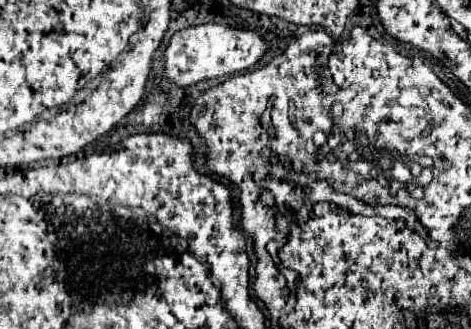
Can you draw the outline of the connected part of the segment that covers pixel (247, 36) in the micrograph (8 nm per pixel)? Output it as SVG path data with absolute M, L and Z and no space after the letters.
M201 24L173 34L165 50L165 74L179 86L189 86L201 80L219 78L243 72L255 66L267 52L267 42L253 30L231 28L223 24Z

